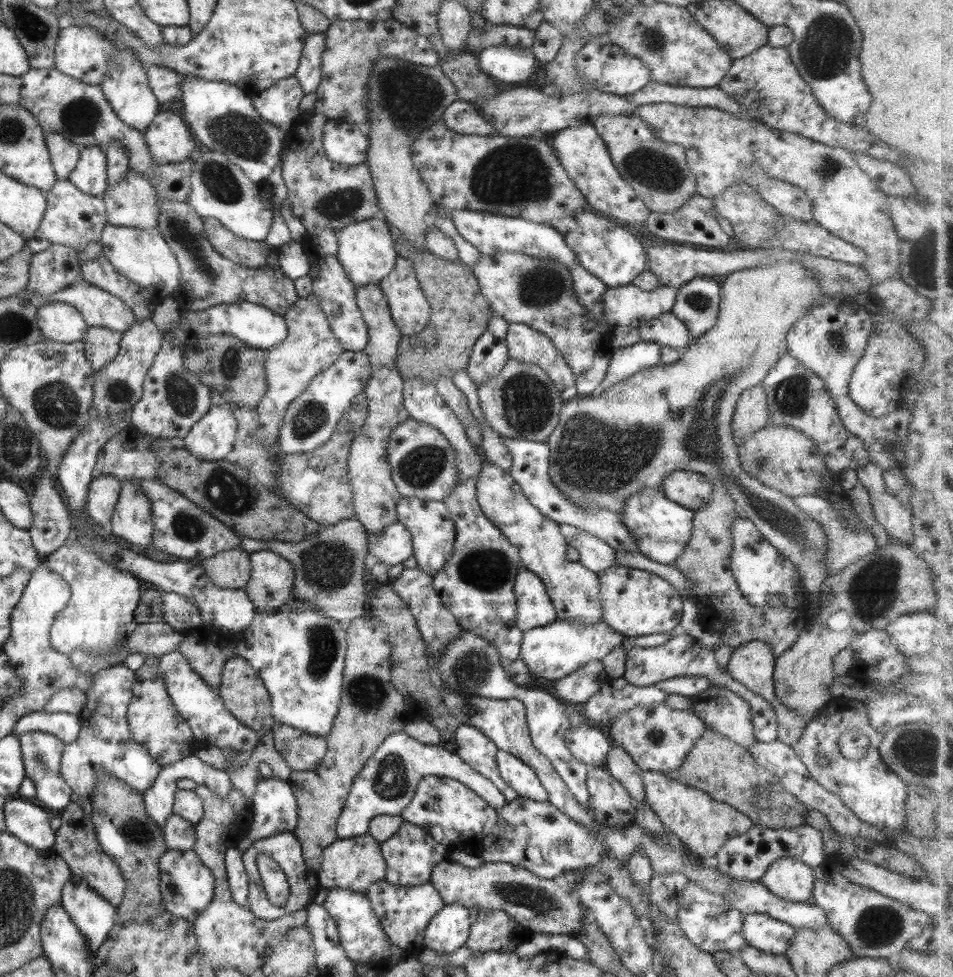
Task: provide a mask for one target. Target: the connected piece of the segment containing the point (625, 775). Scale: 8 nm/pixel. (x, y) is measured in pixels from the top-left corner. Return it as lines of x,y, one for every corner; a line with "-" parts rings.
608,734
611,740
611,749
607,756
606,770
610,775
620,781
624,789
628,790
628,795
634,800
635,805
646,804
646,796
642,782
642,773
644,770
640,768
632,757

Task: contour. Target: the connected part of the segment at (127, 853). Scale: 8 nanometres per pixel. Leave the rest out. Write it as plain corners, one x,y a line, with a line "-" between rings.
103,770
96,774
96,789
94,789
94,793
91,801
91,821
94,828
96,828
100,847
119,866
125,880
126,895
119,906
115,907
118,918
121,917
121,922
130,920
144,924
146,921
150,921
152,917
156,917
157,914
165,911
165,907
162,906
163,900
159,887
161,877
159,862
161,856
169,848
166,847
166,842
164,841
163,829
148,818
146,809
144,809
142,793
132,791
132,788
128,787
126,782
110,778
110,775
106,775

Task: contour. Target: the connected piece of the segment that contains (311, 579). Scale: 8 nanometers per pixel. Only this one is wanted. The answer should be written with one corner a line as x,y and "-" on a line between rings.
358,519
341,520
336,524
320,527
317,533
304,537
299,541
266,541
241,537
239,547
248,553
268,548
290,562
296,574
294,576
291,601
309,602
309,604
315,606
318,614
337,620
344,625
347,625
355,618
368,615
368,597
364,589
364,572
366,572
364,566
366,566
366,556
369,554
369,534

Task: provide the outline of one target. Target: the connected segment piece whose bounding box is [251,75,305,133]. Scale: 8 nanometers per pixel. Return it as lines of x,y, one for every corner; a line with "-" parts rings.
294,75
277,80
251,98
258,114
287,133
302,112
299,104
305,94

